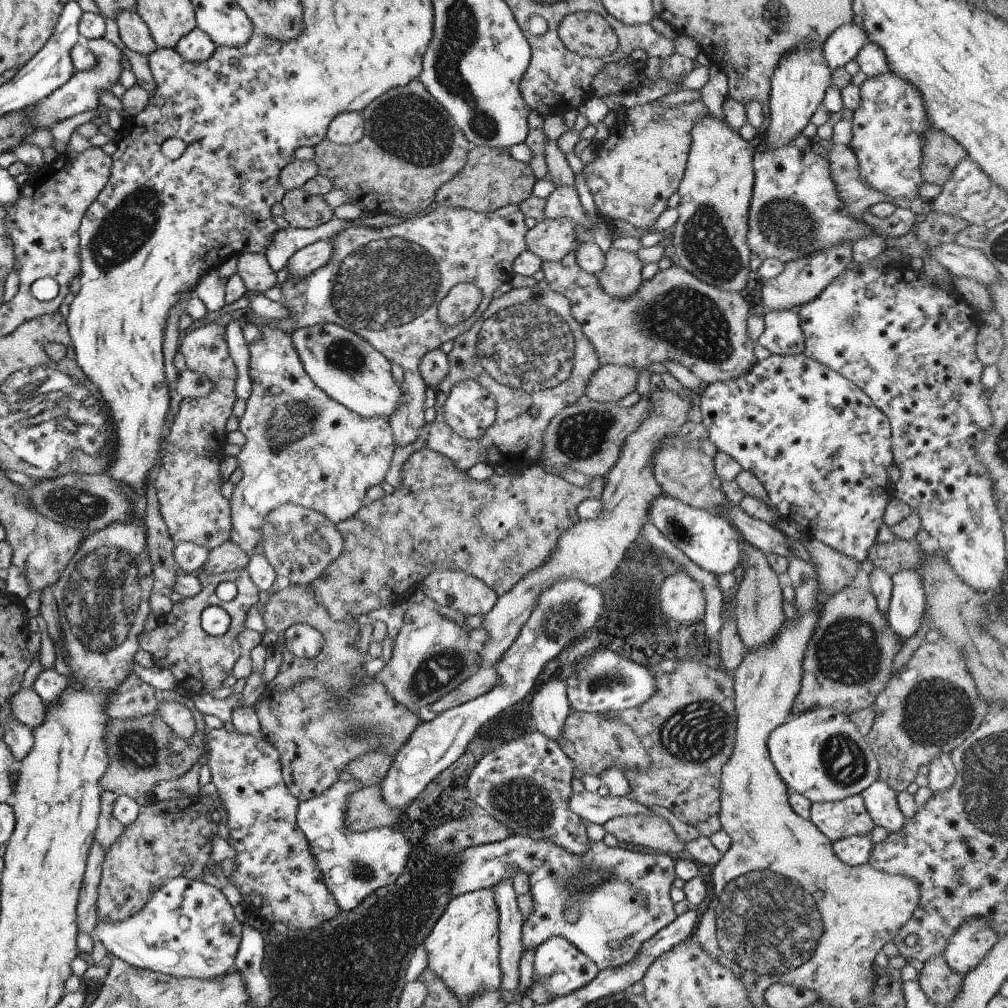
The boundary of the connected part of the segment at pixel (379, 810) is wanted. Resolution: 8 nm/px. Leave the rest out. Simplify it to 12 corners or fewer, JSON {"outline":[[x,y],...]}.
{"outline":[[379,785],[347,798],[351,832],[391,827],[402,810],[381,802]]}

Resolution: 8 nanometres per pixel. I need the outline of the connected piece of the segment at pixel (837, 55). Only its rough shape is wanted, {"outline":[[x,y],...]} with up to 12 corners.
{"outline":[[855,22],[833,30],[823,42],[830,70],[853,60],[867,36]]}

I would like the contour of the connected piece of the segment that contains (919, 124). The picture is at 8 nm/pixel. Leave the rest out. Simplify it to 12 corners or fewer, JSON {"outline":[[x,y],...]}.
{"outline":[[860,85],[848,147],[860,178],[915,200],[931,128],[917,86]]}

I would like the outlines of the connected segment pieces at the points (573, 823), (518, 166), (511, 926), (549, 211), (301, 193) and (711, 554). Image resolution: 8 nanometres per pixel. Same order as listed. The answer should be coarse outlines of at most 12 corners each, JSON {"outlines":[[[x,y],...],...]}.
{"outlines":[[[531,730],[465,784],[509,835],[589,850],[571,810],[574,766]],[[471,146],[439,207],[518,205],[536,182],[509,149]],[[511,880],[493,888],[500,988],[517,997],[523,954]],[[557,186],[546,198],[545,219],[569,218],[585,223],[573,186]],[[303,187],[280,200],[289,227],[313,229],[333,217],[322,196]],[[661,493],[649,521],[699,568],[719,576],[741,557],[724,518]]]}

